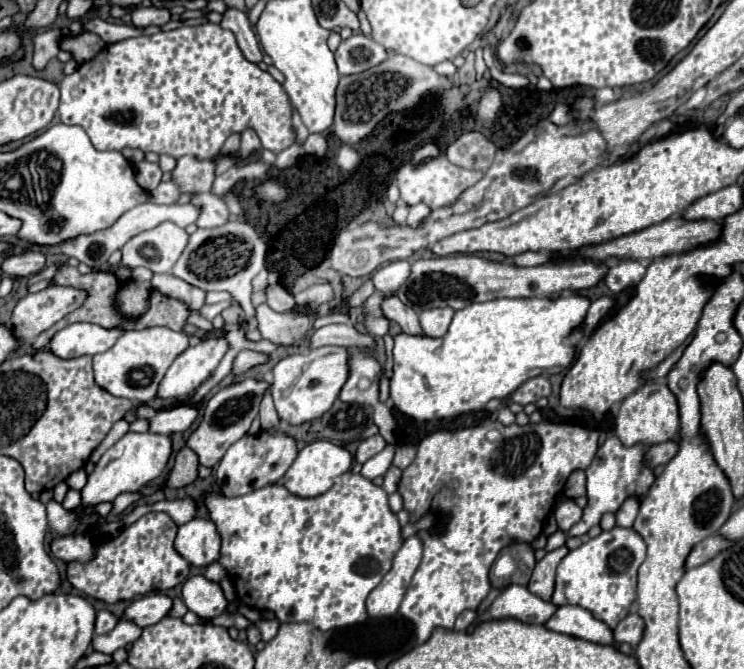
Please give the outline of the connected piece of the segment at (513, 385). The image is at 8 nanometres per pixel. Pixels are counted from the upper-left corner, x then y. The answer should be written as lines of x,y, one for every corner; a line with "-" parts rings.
577,294
561,296
557,300
549,298
501,298
491,302
471,304
457,310
447,334
431,338
425,334
405,334
393,336
393,376
391,376
391,404
405,416
427,422
427,420
447,420
459,414
483,410
491,398
507,398
515,392
527,378
539,374
559,374
571,366
577,344
583,342
585,334
579,330
589,308
589,300

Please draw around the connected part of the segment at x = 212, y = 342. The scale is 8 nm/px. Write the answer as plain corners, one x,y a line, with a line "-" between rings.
223,336
205,338
197,346
187,348
175,358
167,370
157,398
163,400
185,400
193,390
197,390
217,368
227,352
227,342

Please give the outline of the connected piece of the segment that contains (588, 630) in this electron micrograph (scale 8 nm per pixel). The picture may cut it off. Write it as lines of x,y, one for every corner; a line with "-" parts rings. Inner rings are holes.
561,606
553,614
553,618
545,624
549,630
569,634
575,638
583,638
601,646
617,646
613,638
613,630
597,620
589,610
583,610
581,606

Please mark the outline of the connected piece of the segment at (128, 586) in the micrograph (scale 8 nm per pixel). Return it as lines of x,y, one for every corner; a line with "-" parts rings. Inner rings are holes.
149,512
131,526
123,528
117,536
97,544
95,558
87,562
67,562
67,580
79,592
115,604
133,600
151,592
163,592
183,584
189,578
189,562
175,550
177,524
165,512

